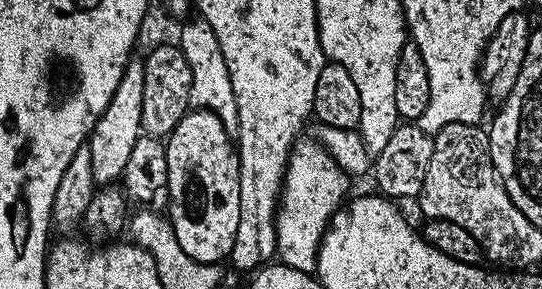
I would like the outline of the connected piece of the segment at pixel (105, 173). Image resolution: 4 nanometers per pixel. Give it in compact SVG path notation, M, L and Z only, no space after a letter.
M131 58L120 77L120 83L116 85L116 91L112 93L112 99L108 101L108 107L96 121L94 130L88 136L90 148L90 178L95 184L115 184L124 173L124 165L128 165L128 156L136 145L138 136L143 134L142 122L140 121L140 104L144 101L144 62L141 58Z

